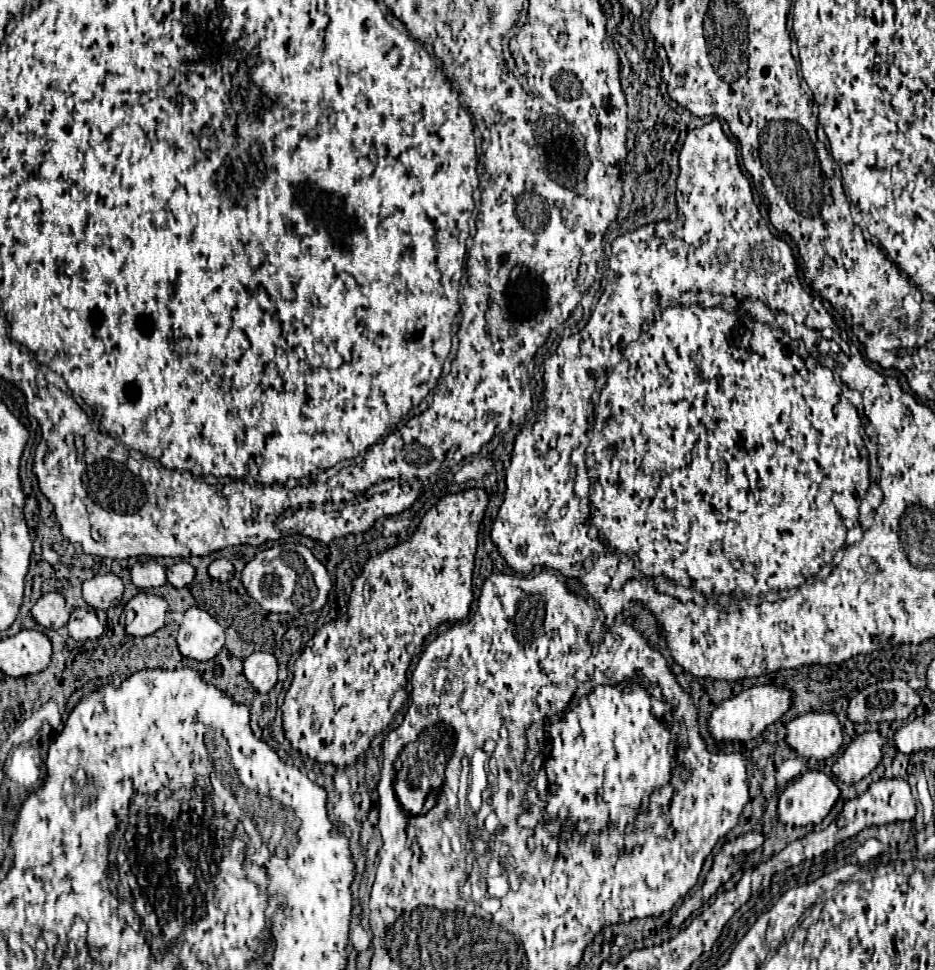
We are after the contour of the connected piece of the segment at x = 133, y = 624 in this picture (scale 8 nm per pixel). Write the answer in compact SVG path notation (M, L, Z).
M141 591L123 607L121 623L127 635L147 637L163 627L165 613L167 613L167 601L163 597Z

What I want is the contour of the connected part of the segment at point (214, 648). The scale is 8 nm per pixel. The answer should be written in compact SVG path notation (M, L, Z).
M191 607L183 623L179 627L177 635L177 647L179 653L187 659L195 661L207 661L213 659L225 645L225 633L223 627L207 613L197 607Z

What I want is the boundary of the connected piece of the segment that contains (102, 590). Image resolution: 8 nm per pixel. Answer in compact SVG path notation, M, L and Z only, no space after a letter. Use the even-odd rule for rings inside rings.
M95 575L93 579L83 583L83 599L87 601L87 605L91 605L93 609L111 609L117 607L121 603L123 597L123 581L113 575Z

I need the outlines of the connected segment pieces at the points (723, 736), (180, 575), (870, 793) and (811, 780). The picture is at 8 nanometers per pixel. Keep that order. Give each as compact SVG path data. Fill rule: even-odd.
M757 685L751 687L723 703L719 703L711 717L707 719L709 725L709 735L717 741L749 741L755 739L757 735L763 733L765 727L769 727L771 723L775 723L787 709L791 707L791 691L789 689L779 689L773 685Z
M187 561L167 567L167 583L171 583L177 589L189 585L193 581L193 577L195 577L195 569Z
M879 779L873 781L869 785L869 789L855 797L845 801L843 811L839 813L839 825L841 825L841 837L853 837L859 831L863 831L865 827L871 825L887 825L887 823L895 823L895 821L911 821L915 817L915 799L911 795L909 783L905 779Z
M807 771L779 795L777 817L783 825L817 825L827 817L837 799L839 787L829 775Z

